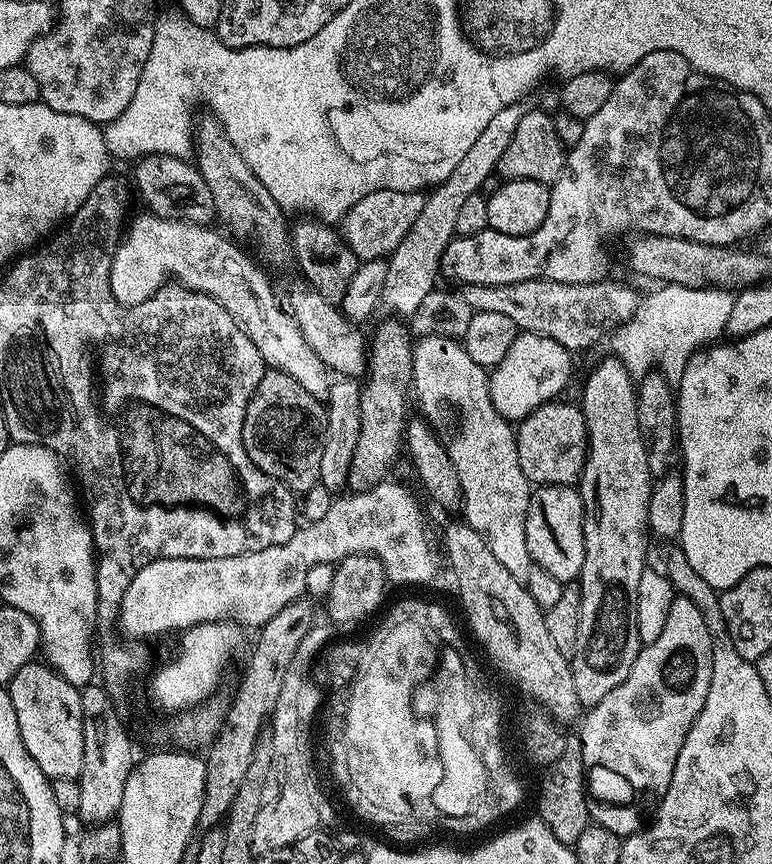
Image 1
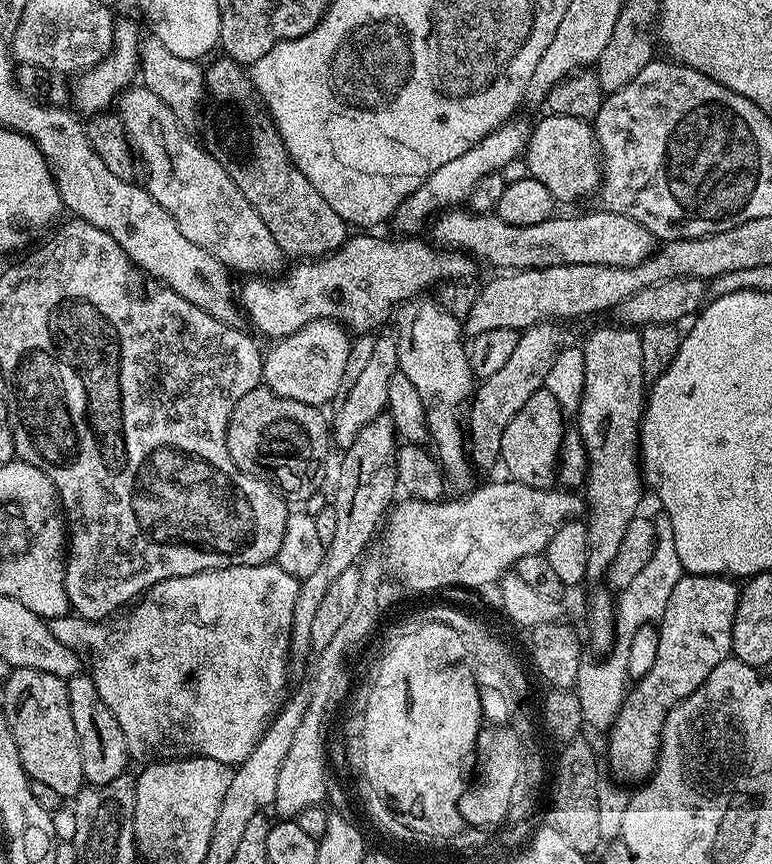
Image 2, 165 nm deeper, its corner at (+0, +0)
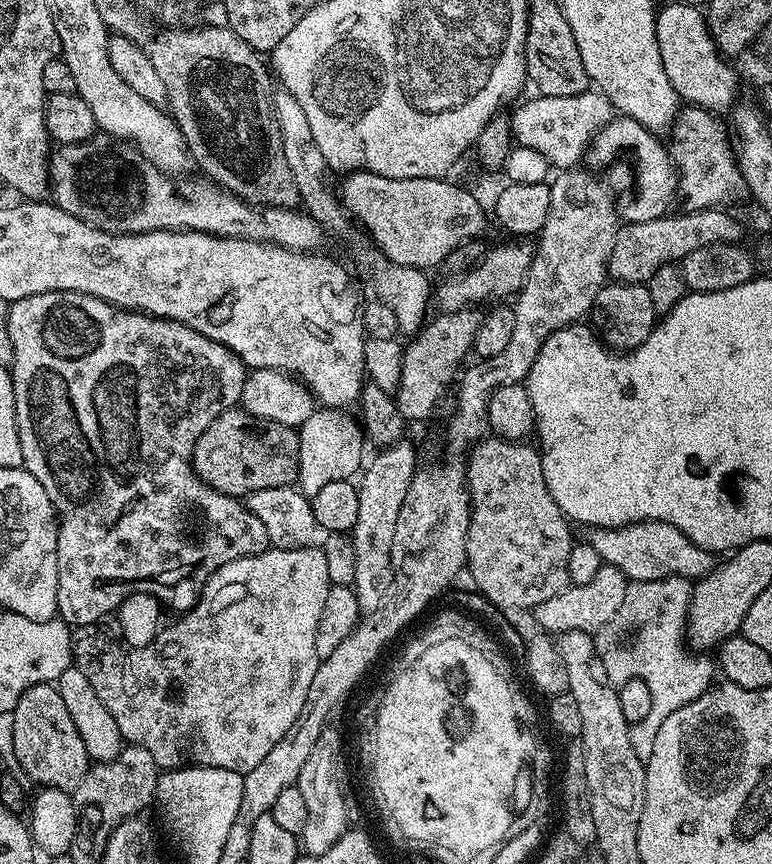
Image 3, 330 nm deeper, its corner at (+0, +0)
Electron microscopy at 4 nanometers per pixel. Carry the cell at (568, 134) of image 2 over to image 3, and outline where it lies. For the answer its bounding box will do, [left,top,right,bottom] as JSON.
[586,114,674,224]

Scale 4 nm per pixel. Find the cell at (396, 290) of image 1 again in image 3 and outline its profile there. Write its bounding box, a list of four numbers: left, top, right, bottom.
[296,407,366,498]

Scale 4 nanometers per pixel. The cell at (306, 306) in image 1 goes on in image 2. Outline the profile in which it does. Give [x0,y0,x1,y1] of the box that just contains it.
[118,86,285,278]

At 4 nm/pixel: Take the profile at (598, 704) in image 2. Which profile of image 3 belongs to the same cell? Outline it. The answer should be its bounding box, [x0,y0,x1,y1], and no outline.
[596,576,714,762]

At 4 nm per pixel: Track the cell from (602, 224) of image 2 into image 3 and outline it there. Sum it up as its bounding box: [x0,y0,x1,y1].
[338,170,488,270]

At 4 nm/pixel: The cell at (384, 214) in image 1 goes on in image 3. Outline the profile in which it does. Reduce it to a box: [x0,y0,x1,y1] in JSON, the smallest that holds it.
[510,90,614,170]

